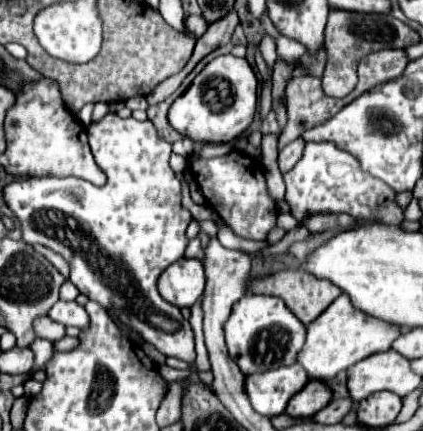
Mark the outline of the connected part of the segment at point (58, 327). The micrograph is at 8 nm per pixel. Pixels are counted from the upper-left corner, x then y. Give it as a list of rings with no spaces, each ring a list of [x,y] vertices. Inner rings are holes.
[[[42,316],[42,318],[36,318],[34,322],[34,328],[36,328],[36,336],[38,338],[48,338],[52,342],[60,340],[66,336],[66,328],[54,320],[50,320],[48,316]]]

